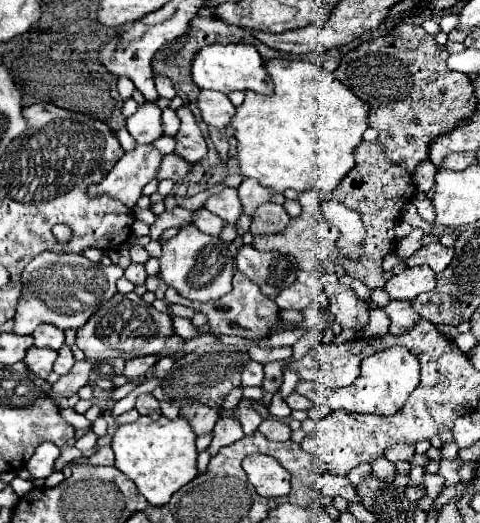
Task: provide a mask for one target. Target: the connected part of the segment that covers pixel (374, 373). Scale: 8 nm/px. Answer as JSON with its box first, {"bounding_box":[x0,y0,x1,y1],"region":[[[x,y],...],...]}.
{"bounding_box":[297,346,421,416],"region":[[[391,346],[385,348],[369,358],[365,358],[361,362],[361,374],[359,378],[347,386],[347,388],[339,388],[339,390],[327,390],[315,382],[309,380],[301,380],[297,384],[297,392],[307,396],[313,404],[325,404],[331,410],[343,408],[347,412],[359,412],[359,414],[377,414],[377,416],[389,416],[395,414],[405,400],[409,398],[409,394],[419,386],[419,372],[421,372],[421,364],[419,360],[403,346]]]}

